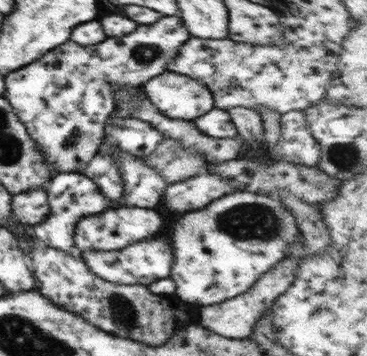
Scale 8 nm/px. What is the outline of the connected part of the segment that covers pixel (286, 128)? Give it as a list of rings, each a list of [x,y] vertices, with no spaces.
[[[291,110],[280,119],[281,139],[278,156],[292,164],[316,167],[322,158],[317,140],[311,135],[303,110]]]

